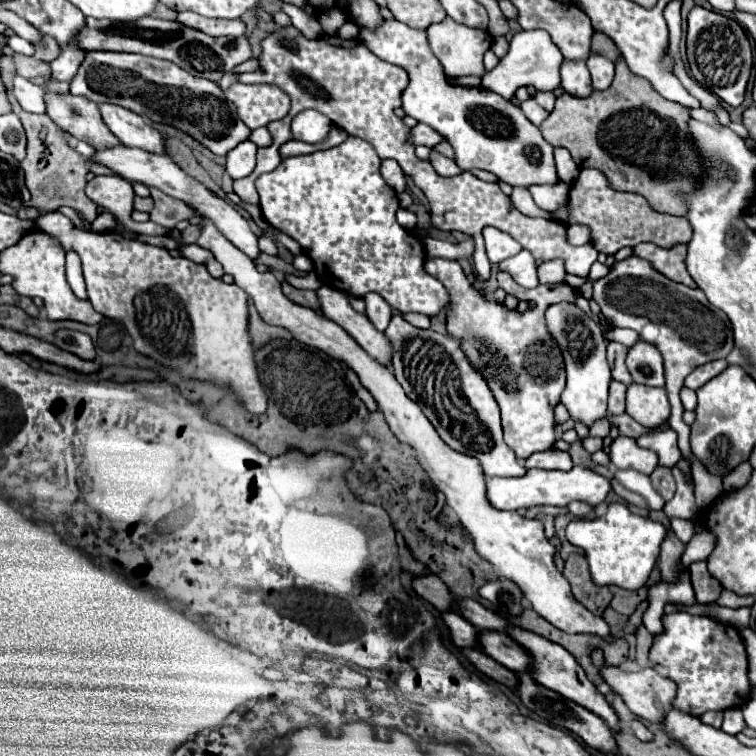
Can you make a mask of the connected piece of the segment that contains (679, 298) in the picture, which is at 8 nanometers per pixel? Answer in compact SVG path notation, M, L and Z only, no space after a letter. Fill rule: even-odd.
M628 257L620 263L614 263L614 267L604 279L594 281L594 299L600 305L602 315L608 317L616 327L634 329L642 341L654 343L654 347L658 347L658 351L662 353L666 371L666 391L672 405L672 415L668 423L678 433L678 447L682 455L694 461L692 477L696 505L698 509L708 509L722 493L722 481L714 479L714 475L710 475L706 467L696 463L694 455L690 455L690 427L682 421L684 407L680 403L680 389L684 387L686 375L690 375L696 367L716 359L724 359L732 351L734 339L726 313L718 311L718 307L714 307L706 299L702 289L690 289L686 285L674 283L664 275L658 275L654 267L650 267L644 259L638 257ZM652 327L658 327L658 335L654 339Z

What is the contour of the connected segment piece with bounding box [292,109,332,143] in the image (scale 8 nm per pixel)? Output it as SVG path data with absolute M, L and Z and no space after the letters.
M312 109L302 111L292 123L306 123L306 143L320 143L332 127L332 123L330 123L330 119L326 119L326 115L312 111Z

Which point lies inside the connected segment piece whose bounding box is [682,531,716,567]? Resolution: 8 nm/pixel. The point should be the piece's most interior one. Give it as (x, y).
(700, 546)

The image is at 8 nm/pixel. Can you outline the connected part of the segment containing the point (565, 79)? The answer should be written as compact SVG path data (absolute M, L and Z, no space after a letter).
M564 59L560 65L560 79L564 91L574 97L588 97L592 93L590 73L582 59Z

